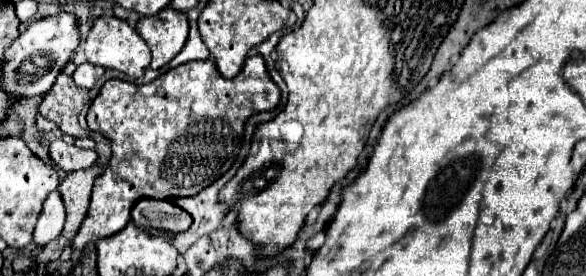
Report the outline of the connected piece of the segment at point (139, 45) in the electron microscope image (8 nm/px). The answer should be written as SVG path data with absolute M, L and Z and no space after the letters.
M99 17L93 23L87 35L87 41L85 41L85 55L91 65L99 65L105 69L117 69L129 75L131 79L141 79L151 63L151 51L147 43L141 39L141 35L135 29L131 29L125 21L117 17Z

